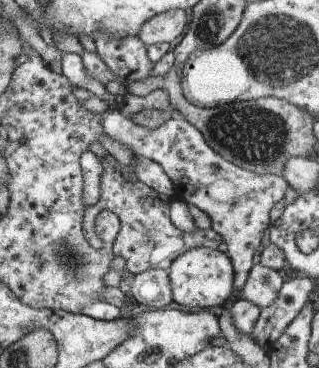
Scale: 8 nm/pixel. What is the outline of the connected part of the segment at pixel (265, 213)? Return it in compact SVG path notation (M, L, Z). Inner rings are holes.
M108 109L101 115L101 122L105 133L127 145L135 157L146 157L162 165L174 185L183 189L183 199L188 205L198 207L209 216L212 228L227 244L227 255L234 269L234 290L242 291L263 233L270 227L270 209L283 201L287 193L286 179L269 173L255 175L227 162L183 118L167 119L159 127L147 128L125 118L118 110Z

